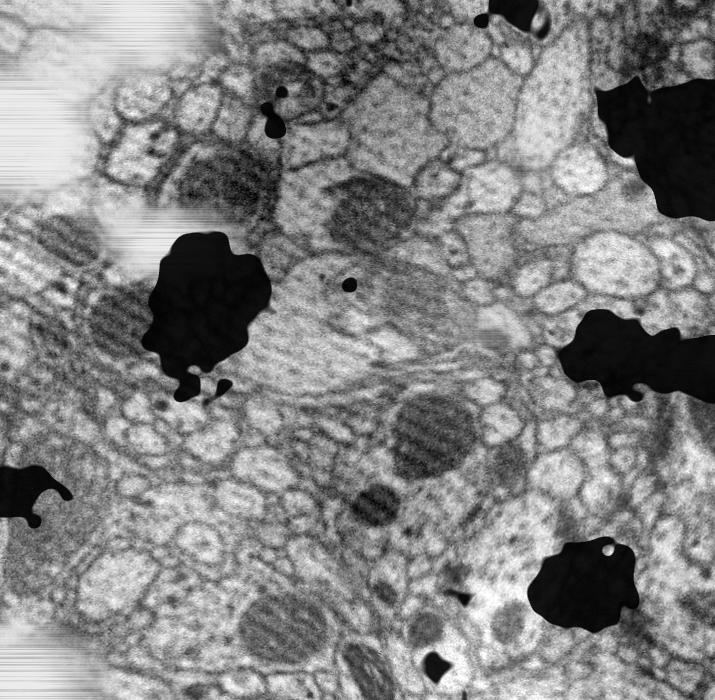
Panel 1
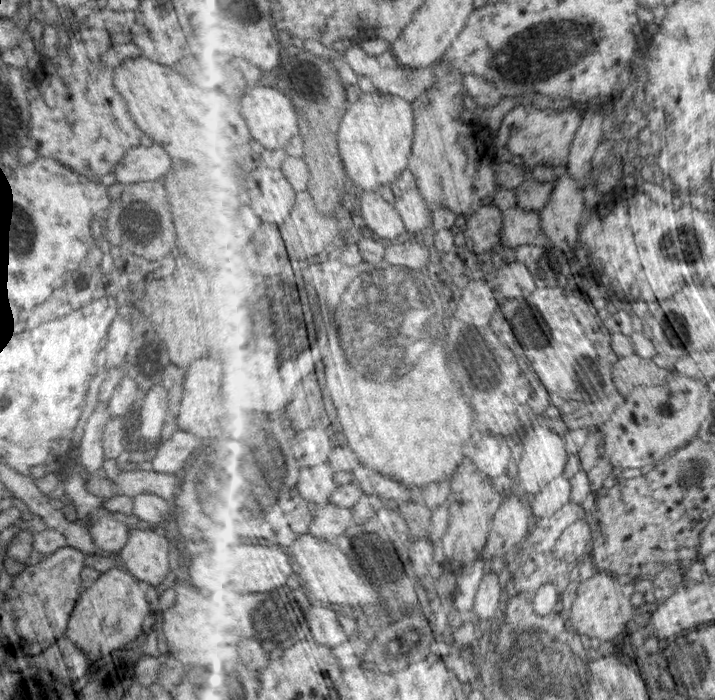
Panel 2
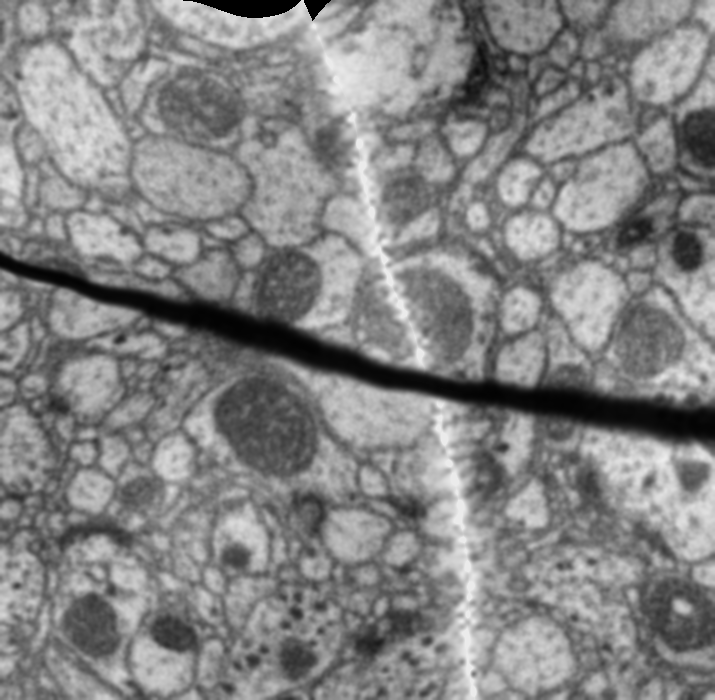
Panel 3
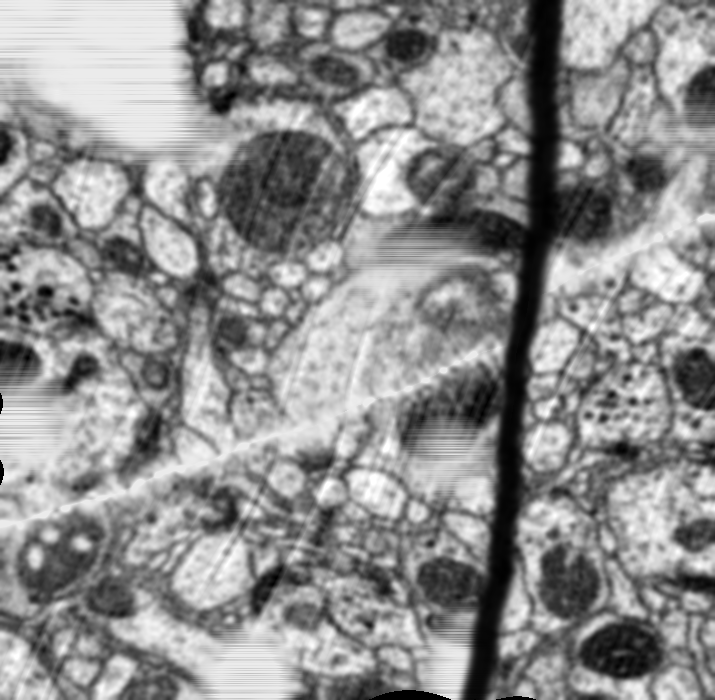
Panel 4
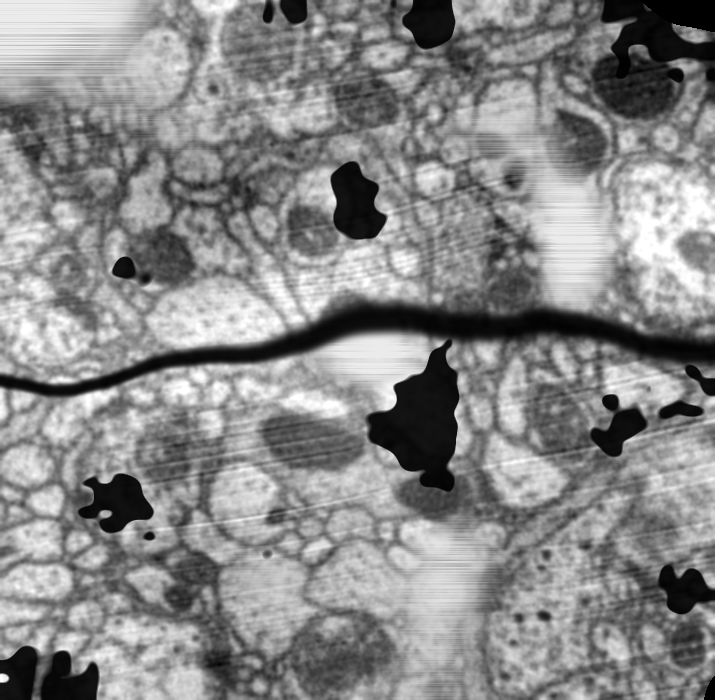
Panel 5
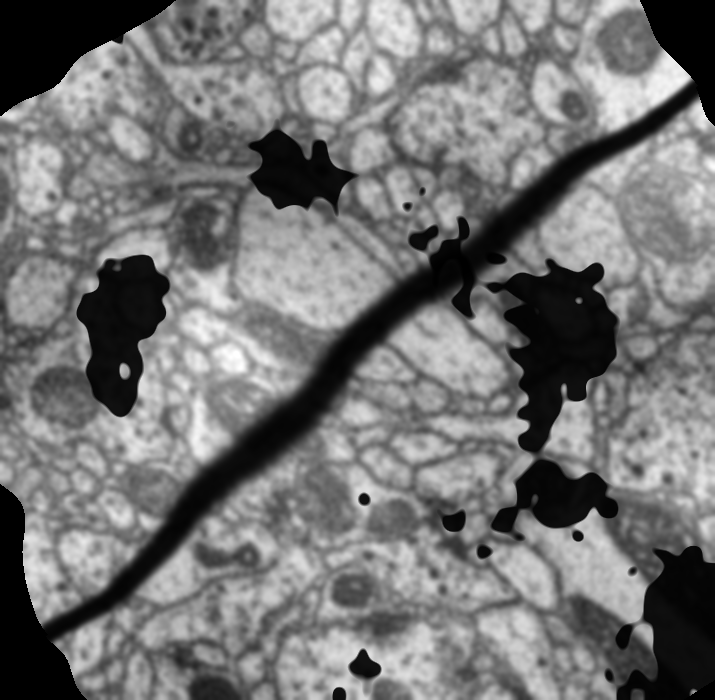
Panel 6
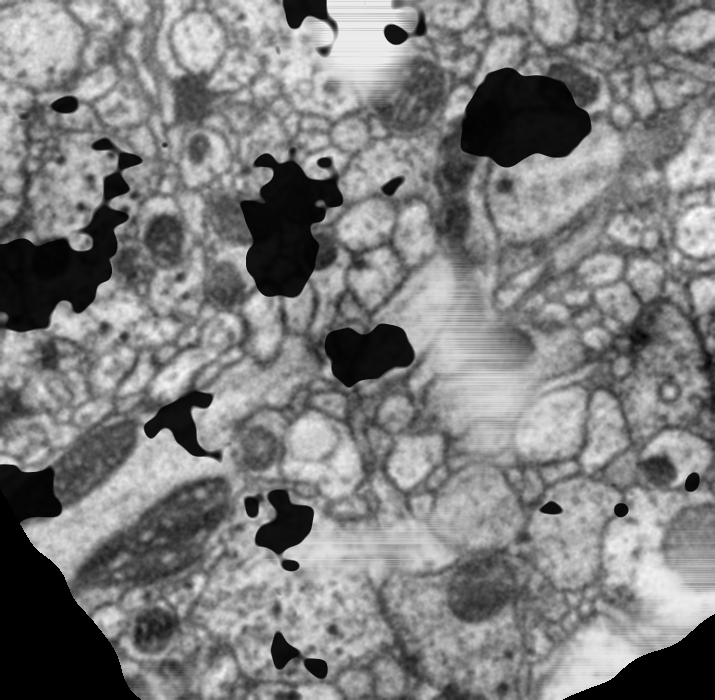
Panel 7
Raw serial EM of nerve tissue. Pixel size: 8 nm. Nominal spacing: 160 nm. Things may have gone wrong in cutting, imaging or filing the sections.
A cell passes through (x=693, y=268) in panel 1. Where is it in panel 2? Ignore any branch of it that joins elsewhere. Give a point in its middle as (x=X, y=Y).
(x=387, y=74)

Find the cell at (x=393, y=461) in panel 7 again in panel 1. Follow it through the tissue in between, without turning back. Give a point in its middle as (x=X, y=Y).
(x=582, y=170)

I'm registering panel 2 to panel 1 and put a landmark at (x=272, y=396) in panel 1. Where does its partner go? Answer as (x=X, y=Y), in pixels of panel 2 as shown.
(x=465, y=438)

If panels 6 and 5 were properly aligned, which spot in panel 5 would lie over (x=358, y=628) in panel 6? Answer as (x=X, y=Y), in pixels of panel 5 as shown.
(x=618, y=258)

